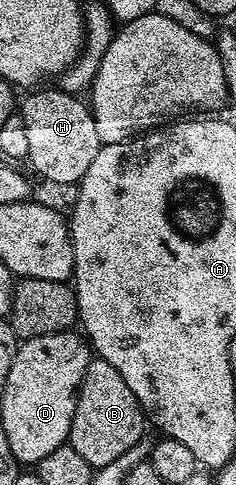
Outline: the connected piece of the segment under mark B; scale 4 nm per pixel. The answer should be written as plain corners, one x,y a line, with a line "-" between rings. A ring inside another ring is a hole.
92,357
79,385
79,395
75,397
69,439
73,452
78,452
85,459
85,464
92,468
113,464
117,456
125,456
129,448
144,441
143,422
145,423
145,415
137,396
133,396
133,391
129,384
125,384
121,372
117,372
117,368
113,368
113,364
103,358

